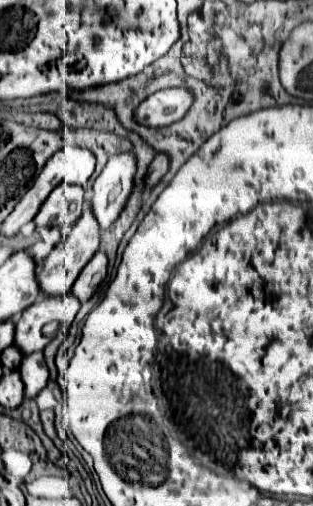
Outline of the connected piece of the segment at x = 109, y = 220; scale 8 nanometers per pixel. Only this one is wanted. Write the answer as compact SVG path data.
M117 153L109 157L107 165L95 179L91 207L101 225L101 231L111 227L121 215L133 191L135 173L137 173L137 157Z

